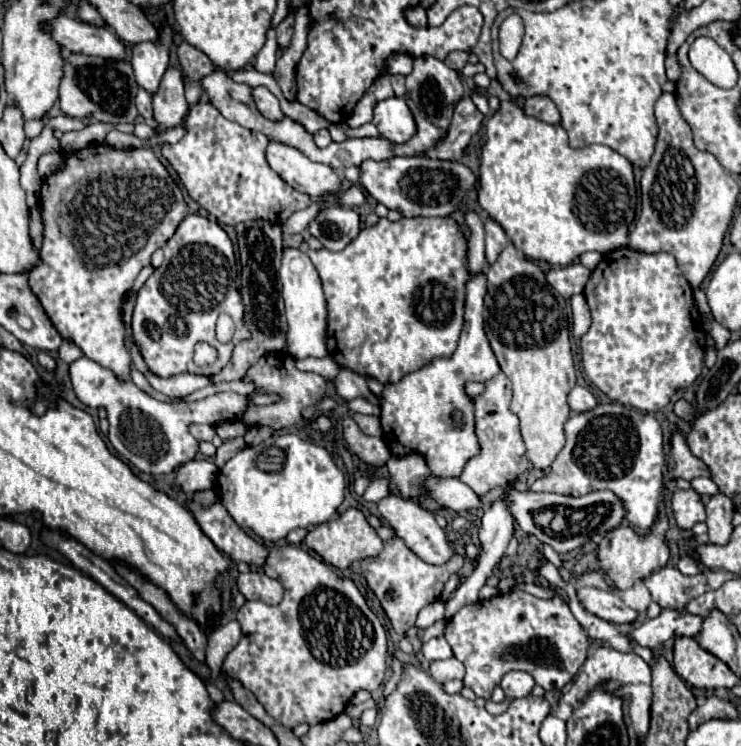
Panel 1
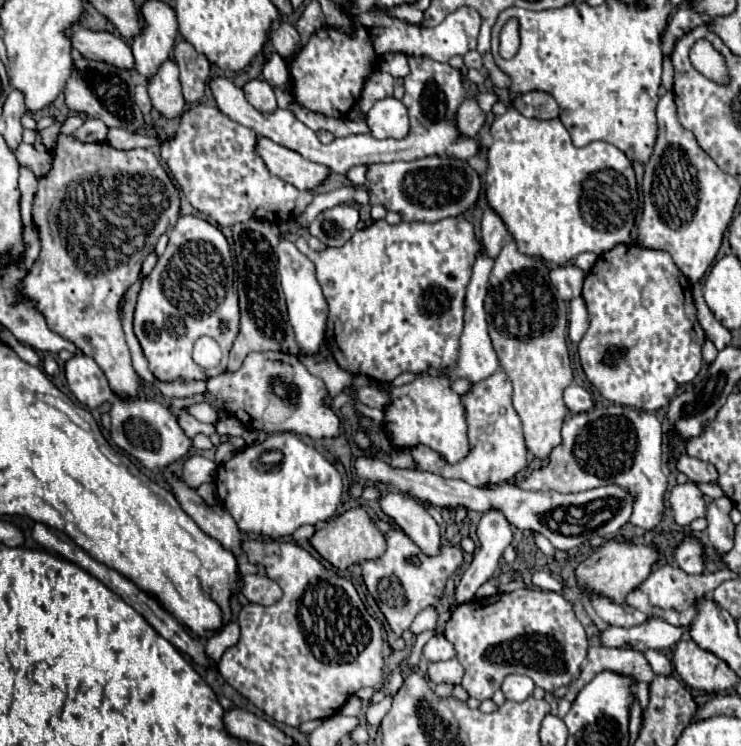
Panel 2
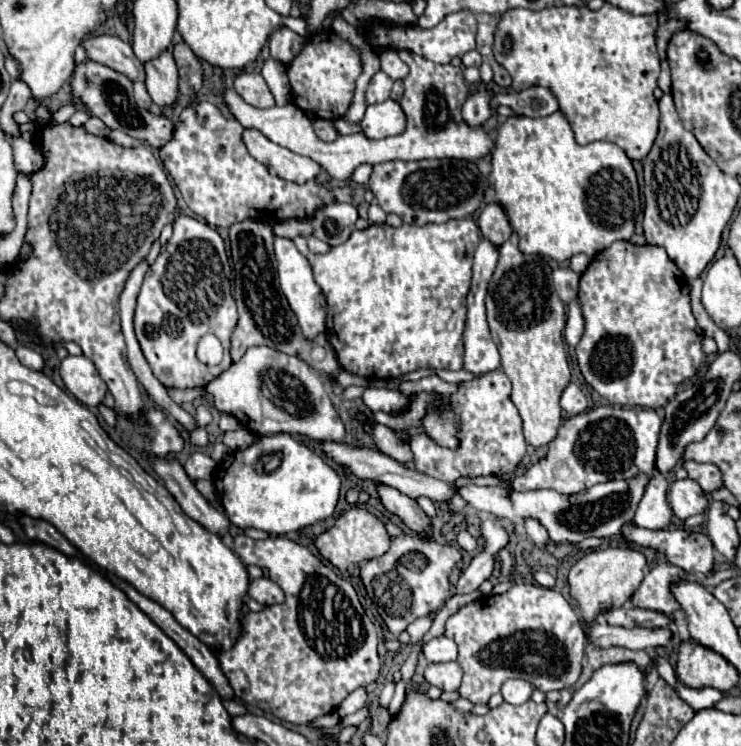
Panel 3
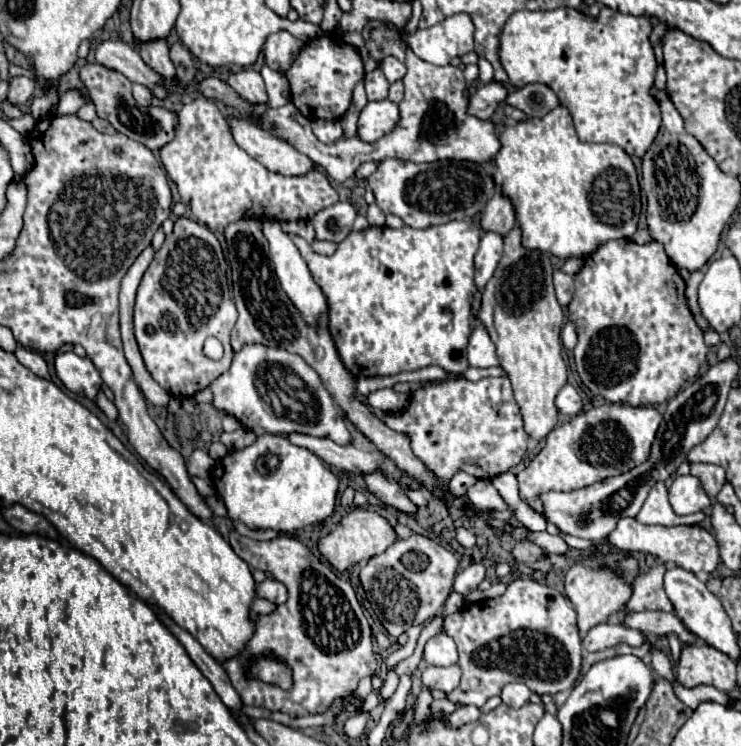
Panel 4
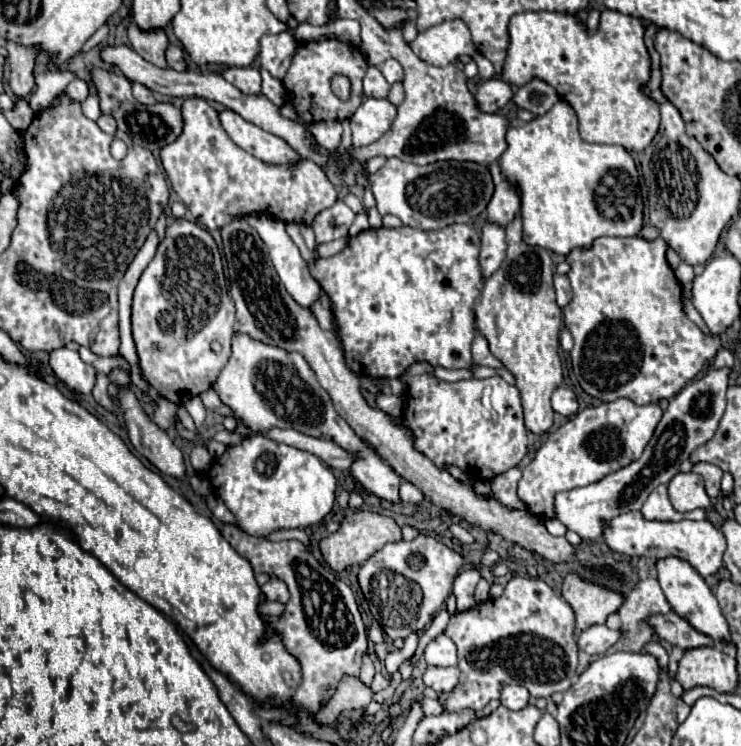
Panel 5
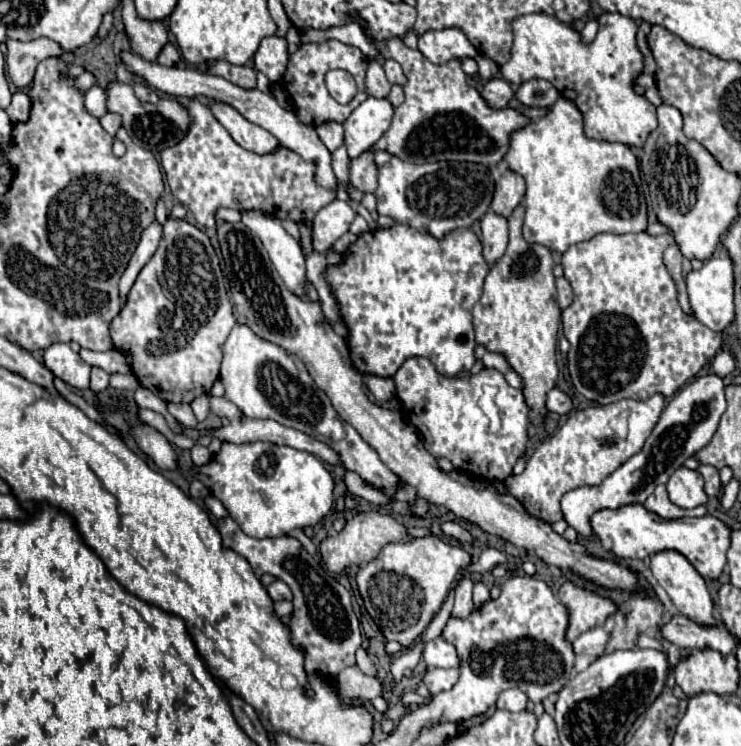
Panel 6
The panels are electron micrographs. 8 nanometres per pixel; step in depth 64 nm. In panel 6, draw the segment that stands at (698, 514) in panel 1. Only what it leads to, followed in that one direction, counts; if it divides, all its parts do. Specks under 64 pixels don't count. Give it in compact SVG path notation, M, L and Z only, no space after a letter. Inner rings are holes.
M682 466L670 476L666 486L670 500L680 508L696 508L708 502L708 496L704 492L704 480L698 470Z

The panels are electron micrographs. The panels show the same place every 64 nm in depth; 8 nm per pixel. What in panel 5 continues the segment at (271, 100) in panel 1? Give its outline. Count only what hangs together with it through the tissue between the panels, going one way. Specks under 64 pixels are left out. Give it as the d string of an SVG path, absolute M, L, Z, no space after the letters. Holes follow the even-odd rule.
M252 66L246 68L224 68L220 72L230 84L234 84L236 88L240 88L244 94L258 94L260 92L260 72Z

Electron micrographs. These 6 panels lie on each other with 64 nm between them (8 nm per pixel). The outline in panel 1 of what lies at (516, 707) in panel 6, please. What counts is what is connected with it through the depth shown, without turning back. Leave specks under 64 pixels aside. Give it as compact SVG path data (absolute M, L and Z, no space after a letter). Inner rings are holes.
M508 672L504 678L502 678L502 690L506 692L508 698L524 698L532 692L534 688L534 678L526 672Z

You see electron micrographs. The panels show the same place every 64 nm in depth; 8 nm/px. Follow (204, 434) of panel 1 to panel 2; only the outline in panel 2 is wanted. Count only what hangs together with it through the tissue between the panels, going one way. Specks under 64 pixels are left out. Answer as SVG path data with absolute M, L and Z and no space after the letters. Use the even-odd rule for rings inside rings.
M168 406L172 412L174 412L174 416L178 416L178 422L180 422L180 428L190 436L190 438L194 438L196 434L206 434L206 436L212 436L214 434L214 426L212 424L204 424L204 422L198 422L194 416L190 416L188 412L186 412L186 408L176 408L176 406Z

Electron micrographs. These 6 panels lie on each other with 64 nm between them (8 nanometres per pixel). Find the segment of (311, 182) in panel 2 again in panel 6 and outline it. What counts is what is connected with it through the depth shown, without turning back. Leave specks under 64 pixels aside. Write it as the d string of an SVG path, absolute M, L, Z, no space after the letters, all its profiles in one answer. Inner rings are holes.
M212 100L208 104L208 108L212 110L214 118L230 132L230 136L240 144L244 146L246 150L252 150L252 152L258 152L258 154L268 154L268 152L274 152L274 148L278 146L278 140L266 132L264 128L248 122L236 108L232 108L230 104L224 104L224 102L218 102L218 100Z

